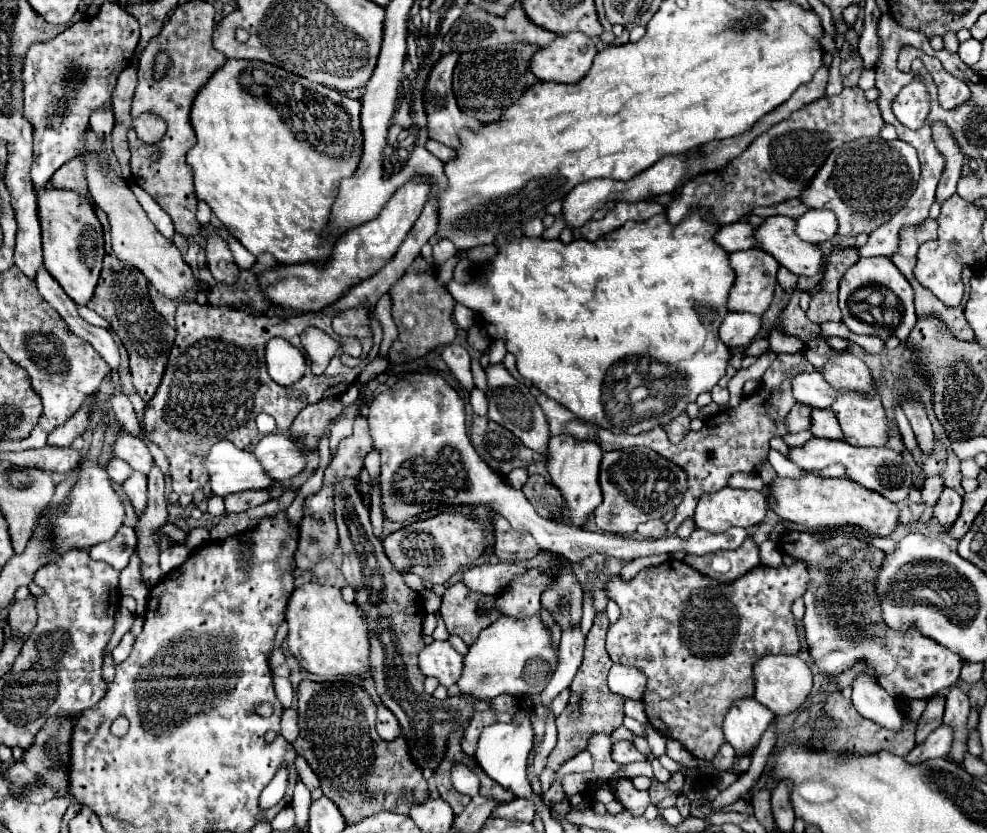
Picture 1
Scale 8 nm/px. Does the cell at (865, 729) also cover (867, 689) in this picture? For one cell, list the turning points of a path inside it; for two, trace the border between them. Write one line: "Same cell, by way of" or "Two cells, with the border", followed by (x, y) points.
Two cells, with the border (851, 699), (853, 706), (855, 706), (857, 712), (863, 718), (872, 720), (887, 730), (899, 731), (907, 720)

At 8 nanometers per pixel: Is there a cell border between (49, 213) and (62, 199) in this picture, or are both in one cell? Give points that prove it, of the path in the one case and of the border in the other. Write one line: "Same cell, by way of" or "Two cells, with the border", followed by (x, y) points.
Same cell, by way of (59, 210)

